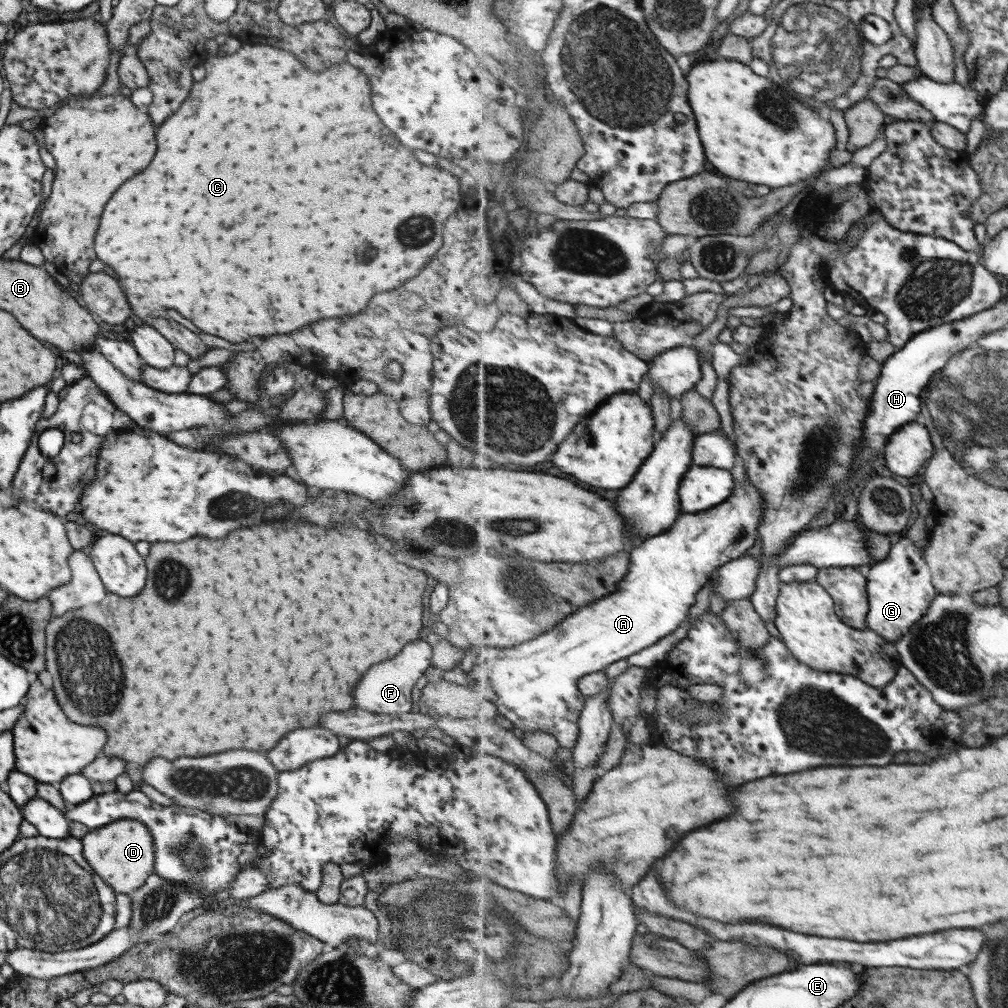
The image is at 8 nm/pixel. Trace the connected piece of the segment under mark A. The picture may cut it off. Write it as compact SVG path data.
M750 478L747 483L738 483L736 485L734 494L725 502L724 505L717 506L716 509L710 509L702 512L702 514L684 514L670 532L666 534L660 534L660 536L654 536L650 538L642 548L638 546L638 550L632 552L632 567L631 572L624 578L624 581L619 584L618 590L614 593L606 596L604 599L594 602L590 606L586 606L577 610L575 613L570 614L561 623L555 626L551 631L542 634L539 638L532 641L526 641L520 645L514 645L512 647L480 647L470 645L464 651L465 655L463 659L451 669L445 669L443 672L442 680L456 683L462 686L468 686L473 689L474 692L479 693L480 698L484 699L486 695L489 695L489 701L492 706L492 712L495 713L501 720L508 723L510 726L516 726L523 729L525 732L536 732L537 730L542 730L548 732L551 736L557 737L562 747L568 749L574 749L579 743L581 737L581 716L583 715L583 710L586 708L585 704L588 699L581 691L581 680L588 675L605 671L610 665L616 662L626 660L634 654L638 654L640 650L644 648L650 648L654 644L658 644L662 638L674 634L678 628L687 624L688 618L690 618L690 612L692 612L692 606L696 604L696 598L698 598L698 592L709 584L713 576L726 564L738 561L740 558L744 557L744 554L756 546L758 538L761 537L759 530L761 530L761 524L763 524L763 518L765 518L765 496L760 490L758 485Z

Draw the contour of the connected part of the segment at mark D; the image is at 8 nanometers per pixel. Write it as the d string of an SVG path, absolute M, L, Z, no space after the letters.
M118 819L109 825L91 829L81 839L84 858L114 892L132 894L155 870L155 846L148 827L134 819Z

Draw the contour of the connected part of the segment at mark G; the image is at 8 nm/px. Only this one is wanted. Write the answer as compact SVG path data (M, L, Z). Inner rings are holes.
M897 537L892 543L890 557L886 561L878 563L878 565L867 568L866 574L871 604L871 611L868 615L869 628L878 632L878 634L890 642L898 643L901 638L910 635L913 627L918 625L930 612L930 609L933 608L934 601L940 594L934 582L933 571L930 564L926 561L923 548L914 539L908 537Z

